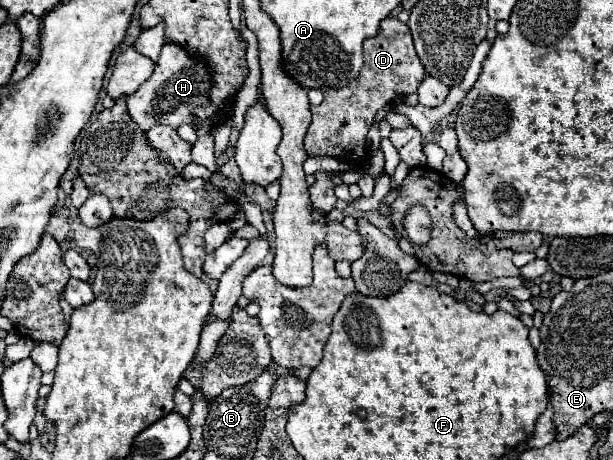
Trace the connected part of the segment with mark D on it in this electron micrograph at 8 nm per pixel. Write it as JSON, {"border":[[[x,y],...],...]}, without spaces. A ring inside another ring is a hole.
{"border":[[[387,16],[379,26],[377,36],[363,42],[363,68],[359,76],[343,88],[321,88],[325,96],[323,102],[319,106],[311,106],[313,122],[305,136],[307,154],[315,158],[331,156],[351,166],[367,164],[371,154],[367,132],[373,126],[377,112],[393,100],[413,94],[419,80],[423,80],[423,74],[425,70],[413,48],[409,26],[393,16]]]}

